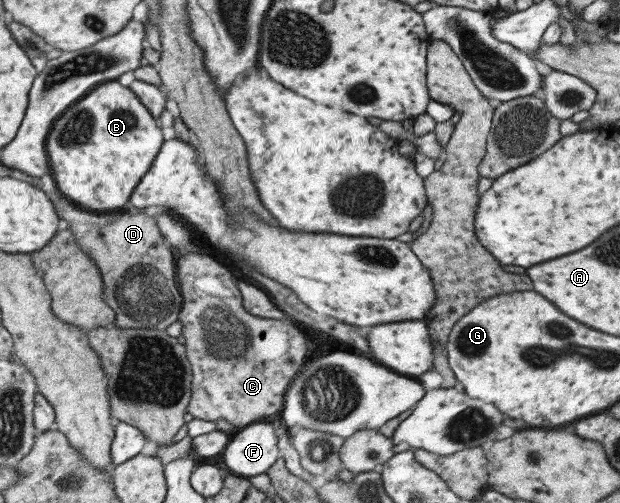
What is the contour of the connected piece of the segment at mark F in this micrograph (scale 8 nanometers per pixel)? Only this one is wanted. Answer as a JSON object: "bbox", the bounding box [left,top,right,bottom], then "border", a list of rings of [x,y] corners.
{"bbox":[223,420,279,479],"border":[[[265,420],[239,431],[223,450],[223,463],[235,475],[248,479],[266,473],[279,457],[276,428]]]}

